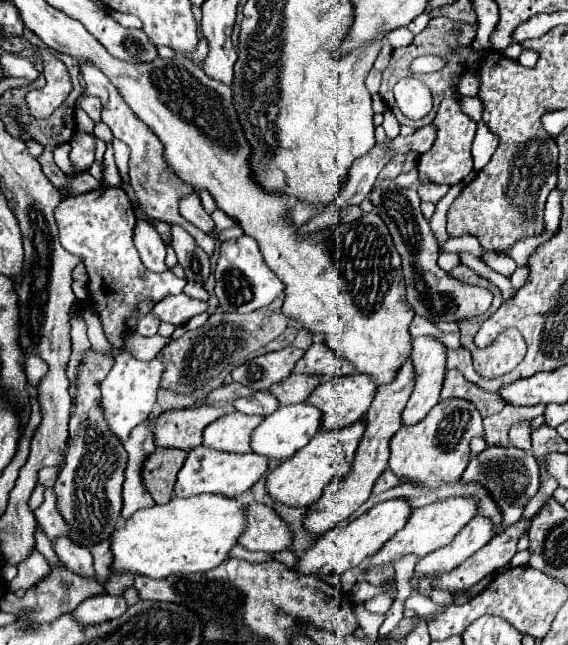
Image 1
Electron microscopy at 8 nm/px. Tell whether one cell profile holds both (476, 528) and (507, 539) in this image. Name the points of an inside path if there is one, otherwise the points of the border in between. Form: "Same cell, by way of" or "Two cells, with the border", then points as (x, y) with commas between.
Two cells, with the border (437, 575), (459, 568), (459, 565), (462, 565), (471, 555), (478, 553), (493, 537)

